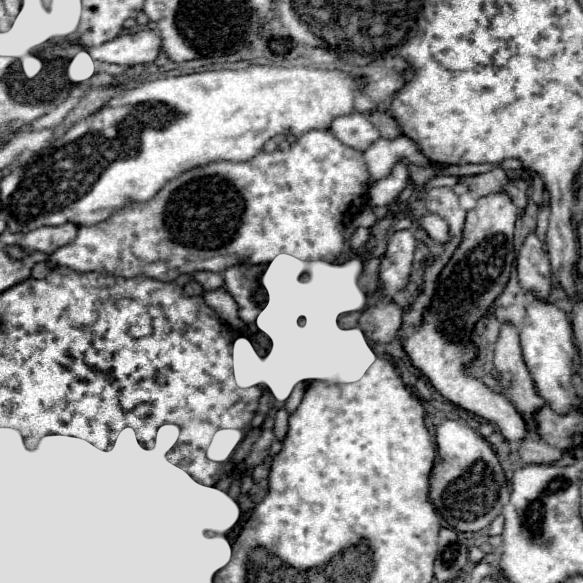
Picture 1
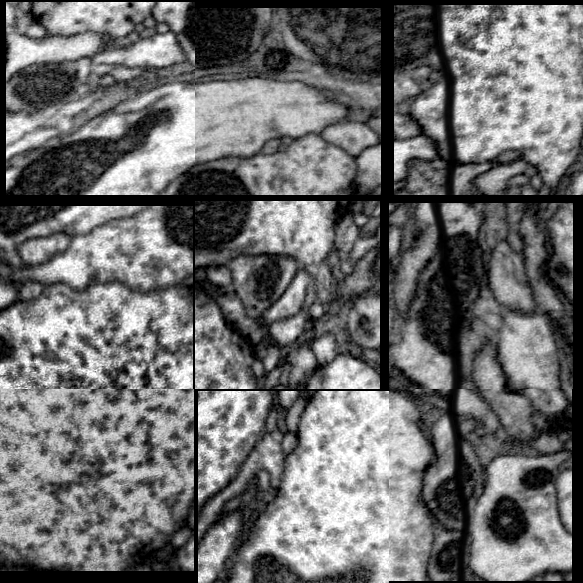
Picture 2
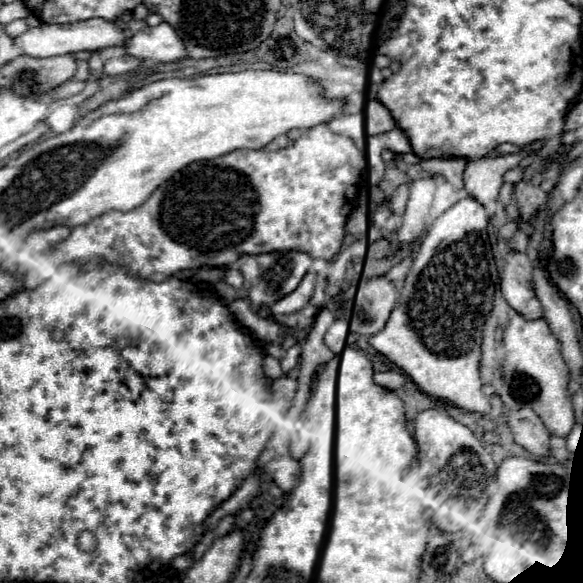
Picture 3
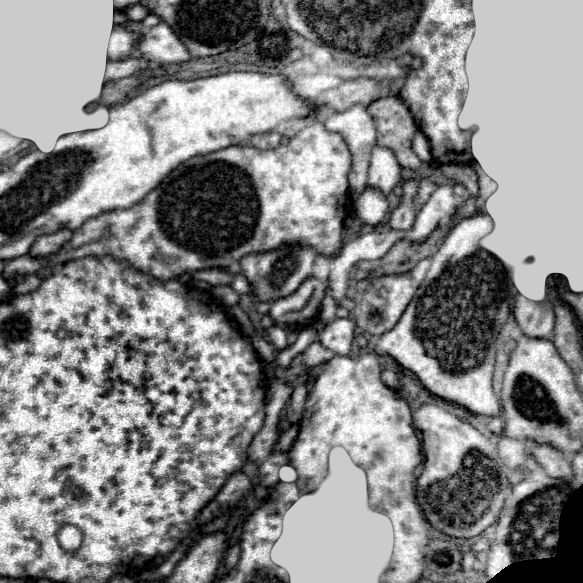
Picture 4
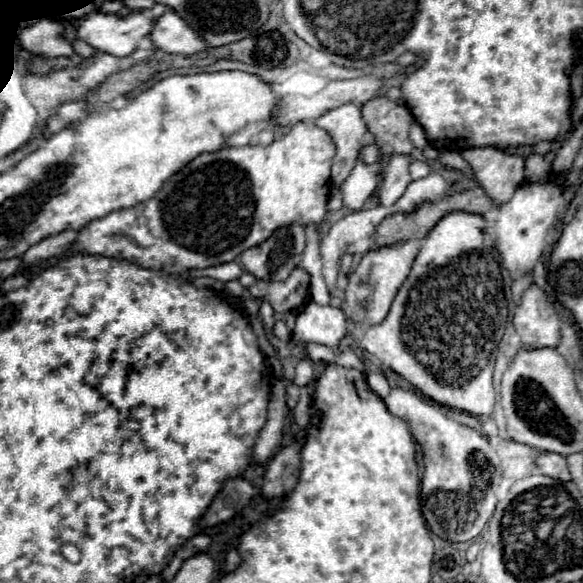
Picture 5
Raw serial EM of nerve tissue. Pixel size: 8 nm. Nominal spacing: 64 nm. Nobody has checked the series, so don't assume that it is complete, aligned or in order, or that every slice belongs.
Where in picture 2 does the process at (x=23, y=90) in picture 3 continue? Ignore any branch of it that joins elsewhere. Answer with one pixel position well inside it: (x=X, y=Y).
(x=37, y=87)

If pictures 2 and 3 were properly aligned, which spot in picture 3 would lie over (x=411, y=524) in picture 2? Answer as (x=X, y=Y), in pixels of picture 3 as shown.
(x=408, y=520)

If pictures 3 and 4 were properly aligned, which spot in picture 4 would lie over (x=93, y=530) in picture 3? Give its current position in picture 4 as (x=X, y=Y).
(x=78, y=526)

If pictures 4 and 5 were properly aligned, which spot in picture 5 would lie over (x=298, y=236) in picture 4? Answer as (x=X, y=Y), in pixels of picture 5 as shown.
(x=290, y=228)

